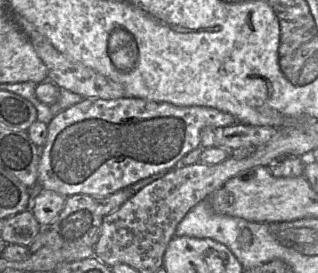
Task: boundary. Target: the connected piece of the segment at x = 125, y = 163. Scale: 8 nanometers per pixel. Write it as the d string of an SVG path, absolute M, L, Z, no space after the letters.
M134 97L84 98L59 112L47 125L47 140L40 148L37 182L43 189L66 197L74 194L106 197L145 178L176 167L182 157L201 145L200 137L204 127L217 128L234 123L236 118L233 115L211 107L179 107Z

